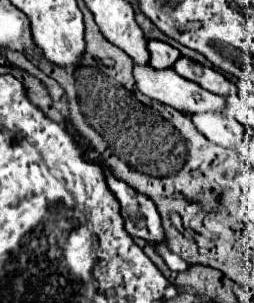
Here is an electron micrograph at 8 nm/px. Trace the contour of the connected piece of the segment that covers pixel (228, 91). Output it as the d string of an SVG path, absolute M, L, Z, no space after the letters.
M180 57L174 63L174 71L186 79L192 79L200 87L204 87L216 95L236 95L238 93L238 87L234 83L230 83L222 73L218 73L216 69L210 69L206 65L200 65L196 61L190 61L188 57Z

